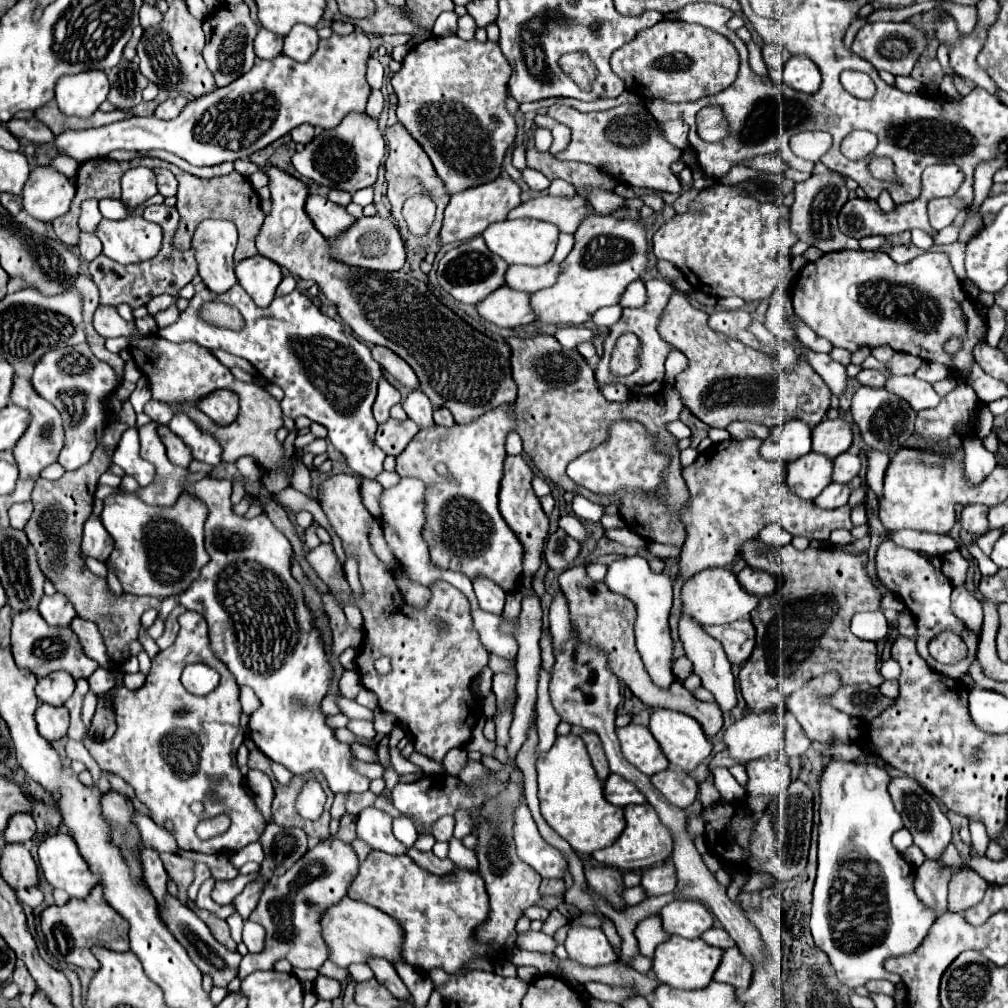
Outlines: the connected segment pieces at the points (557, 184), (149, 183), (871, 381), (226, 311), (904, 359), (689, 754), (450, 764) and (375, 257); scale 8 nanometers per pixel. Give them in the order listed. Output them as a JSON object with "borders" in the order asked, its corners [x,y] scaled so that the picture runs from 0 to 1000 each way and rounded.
{"borders":[[[[549,179],[547,185],[545,185],[545,192],[547,194],[568,194],[572,190],[570,190],[570,185],[566,185],[564,181],[561,181],[561,179]]],[[[130,167],[122,173],[120,187],[122,187],[120,198],[126,200],[126,204],[138,204],[146,196],[156,192],[154,171],[148,167]]],[[[868,369],[868,371],[850,371],[850,377],[858,383],[866,383],[866,385],[876,385],[878,379],[880,379],[882,373],[874,371],[874,369]]],[[[220,300],[202,302],[198,308],[198,313],[207,320],[229,327],[238,327],[242,321],[237,309]]],[[[888,349],[886,355],[880,359],[880,365],[884,373],[896,373],[896,371],[908,371],[908,367],[914,363],[914,357],[910,353]]],[[[654,702],[646,708],[644,724],[672,764],[686,766],[705,748],[707,740],[697,728],[695,718],[682,708]]],[[[451,742],[451,744],[443,746],[443,750],[439,752],[439,758],[441,758],[441,764],[445,768],[453,768],[459,762],[461,754],[463,754],[463,744],[461,742]]],[[[360,214],[352,218],[352,222],[348,222],[336,234],[324,236],[324,244],[326,244],[328,256],[344,264],[354,264],[354,266],[372,268],[372,270],[394,270],[402,262],[402,246],[395,227],[390,224],[390,220],[378,214],[368,214],[368,216]]]]}

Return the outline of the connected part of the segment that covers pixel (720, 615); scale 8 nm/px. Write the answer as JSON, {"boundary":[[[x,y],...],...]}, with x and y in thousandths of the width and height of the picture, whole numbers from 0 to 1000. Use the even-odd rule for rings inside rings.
{"boundary":[[[701,563],[689,569],[676,585],[678,607],[686,609],[695,619],[725,619],[735,613],[743,613],[743,609],[753,601],[753,591],[743,589],[731,575],[731,571],[723,563]]]}

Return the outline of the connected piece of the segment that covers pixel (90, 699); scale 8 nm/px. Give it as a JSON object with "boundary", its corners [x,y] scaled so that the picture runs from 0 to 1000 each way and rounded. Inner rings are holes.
{"boundary":[[[86,687],[84,694],[82,694],[82,718],[84,722],[90,722],[90,712],[94,708],[96,702],[96,690],[92,687]]]}

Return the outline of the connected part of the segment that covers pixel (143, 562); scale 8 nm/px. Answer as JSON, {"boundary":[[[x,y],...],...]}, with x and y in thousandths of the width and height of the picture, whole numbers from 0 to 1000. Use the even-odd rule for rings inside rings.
{"boundary":[[[122,472],[120,488],[102,496],[100,518],[114,536],[114,546],[104,560],[118,573],[124,589],[176,591],[197,573],[197,565],[207,558],[207,550],[201,542],[207,504],[191,490],[180,490],[168,504],[148,502],[136,488],[138,480],[134,474]]]}

